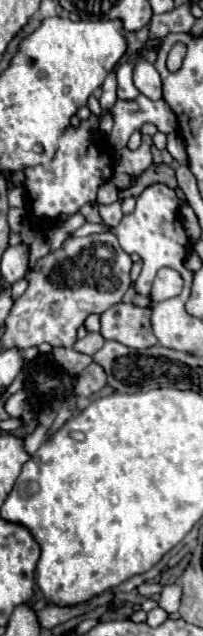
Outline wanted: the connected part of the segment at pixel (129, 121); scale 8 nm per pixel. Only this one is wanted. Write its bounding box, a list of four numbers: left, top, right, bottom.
[109,96,178,148]

